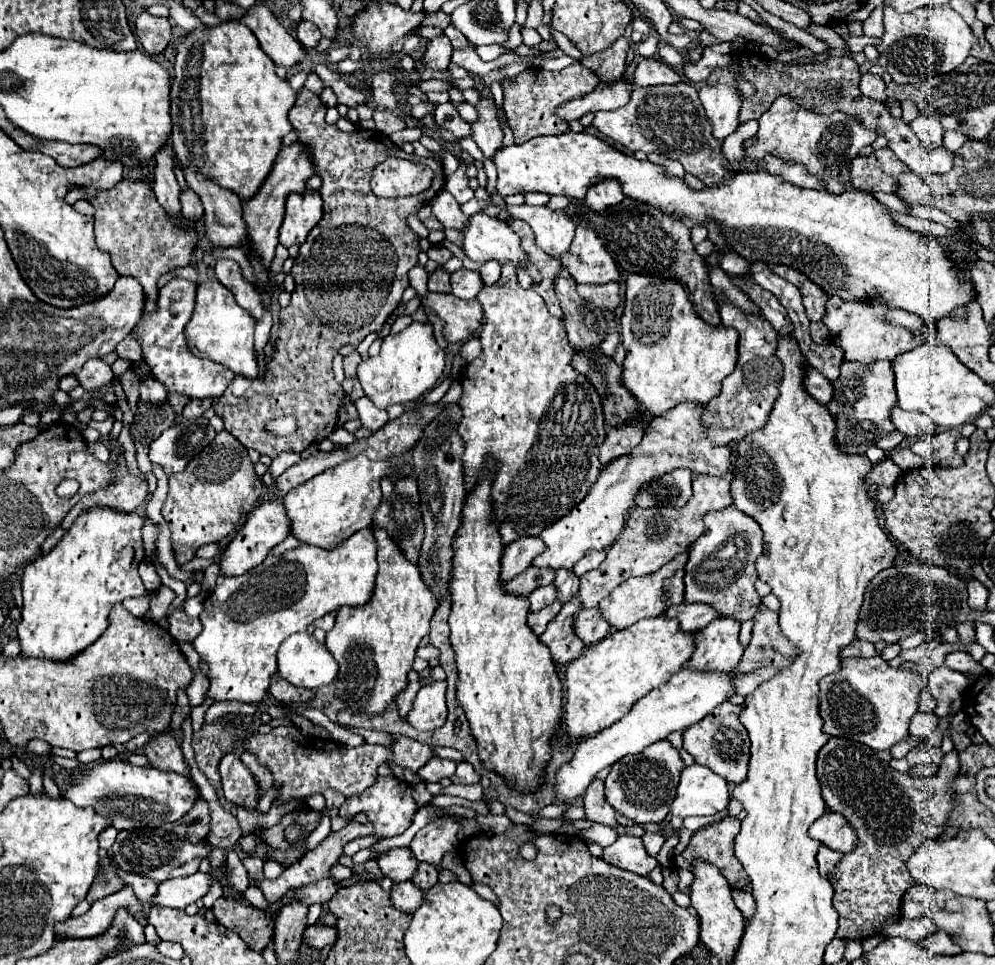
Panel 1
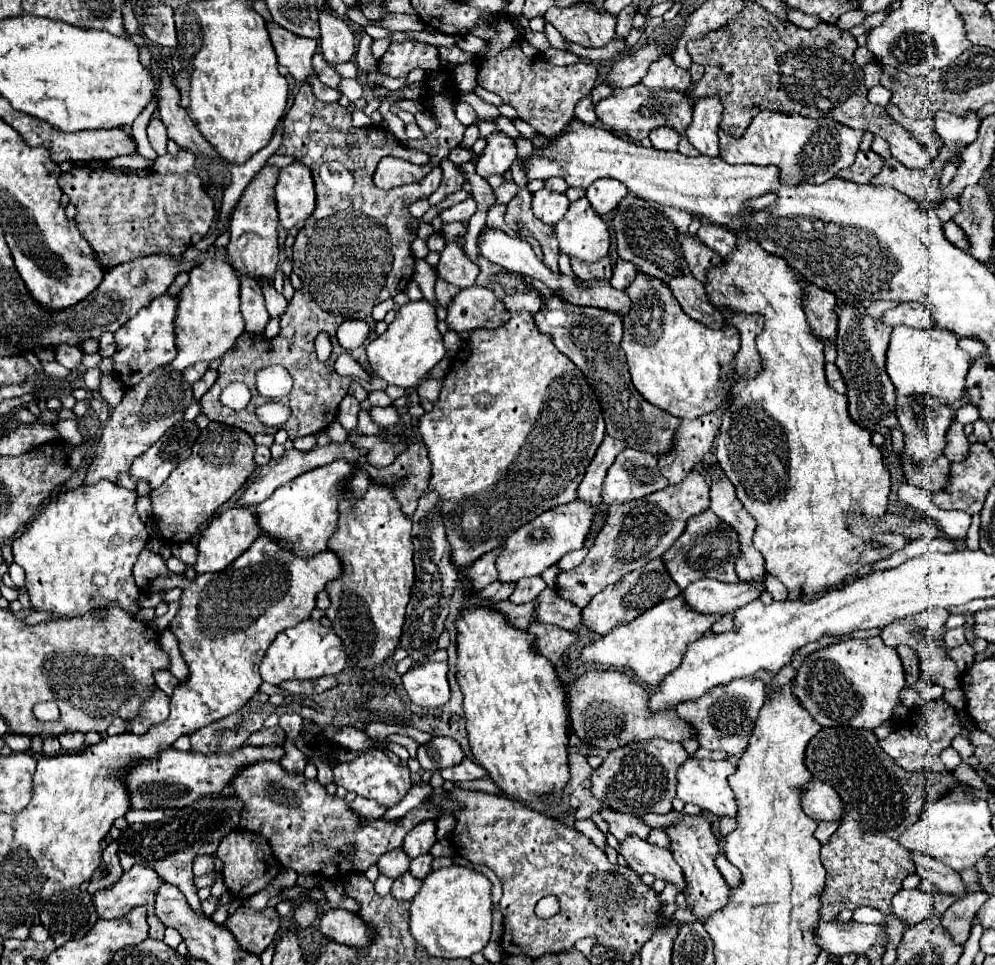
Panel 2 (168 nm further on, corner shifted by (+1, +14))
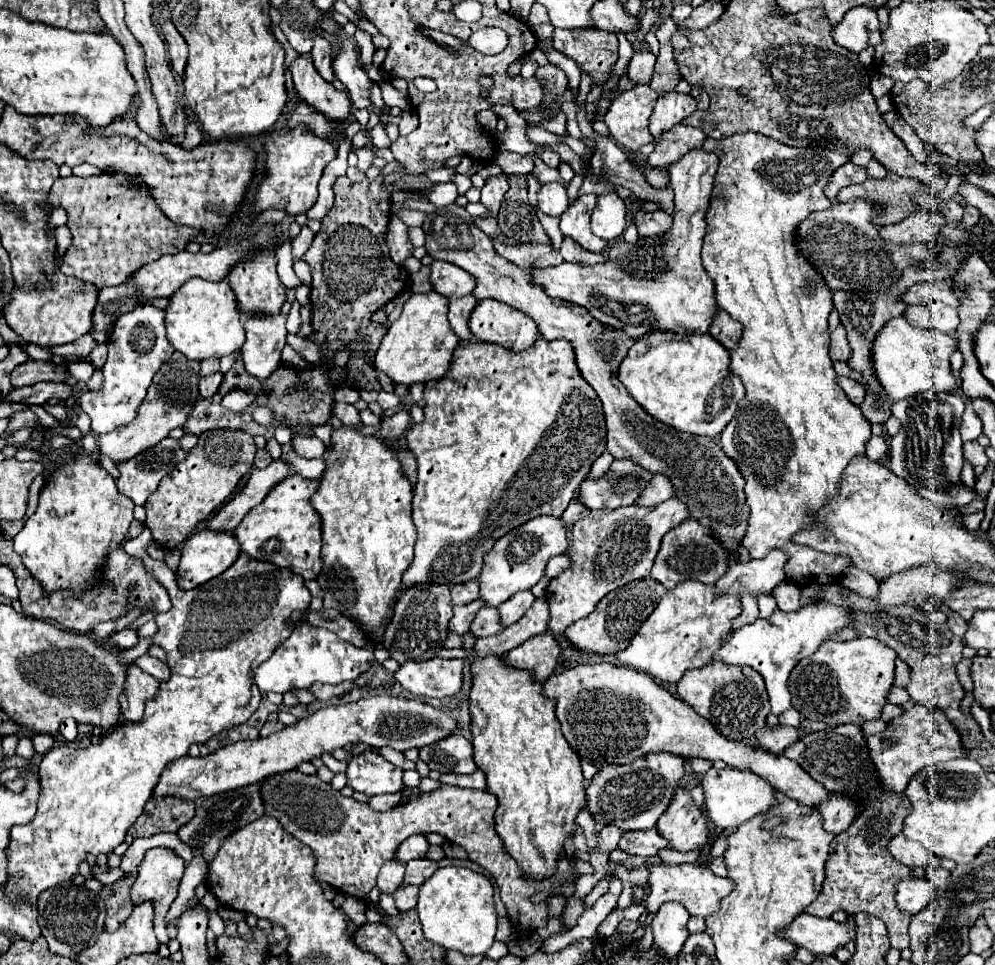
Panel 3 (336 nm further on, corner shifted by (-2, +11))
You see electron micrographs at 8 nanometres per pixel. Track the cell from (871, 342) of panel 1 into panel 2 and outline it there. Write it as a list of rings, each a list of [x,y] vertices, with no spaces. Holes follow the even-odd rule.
[[[899,303],[897,307],[883,313],[881,323],[889,327],[905,325],[905,327],[917,327],[917,329],[929,329],[935,325],[933,313],[929,313],[929,309],[925,309],[921,303]]]

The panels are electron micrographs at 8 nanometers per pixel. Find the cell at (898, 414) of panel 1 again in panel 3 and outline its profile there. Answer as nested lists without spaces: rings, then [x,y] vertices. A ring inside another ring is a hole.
[[[946,392],[946,400],[936,400],[934,394],[920,394],[892,404],[892,414],[902,422],[902,428],[890,440],[890,470],[914,486],[918,496],[944,510],[958,510],[976,498],[976,492],[960,480],[962,412],[964,400],[954,392]]]

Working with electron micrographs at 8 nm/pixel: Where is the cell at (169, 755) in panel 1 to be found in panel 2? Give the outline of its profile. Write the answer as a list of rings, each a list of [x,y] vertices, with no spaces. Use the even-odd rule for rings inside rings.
[[[157,689],[155,695],[143,703],[139,715],[141,715],[141,721],[137,717],[135,721],[129,723],[129,729],[135,735],[143,735],[145,731],[149,731],[151,725],[163,723],[169,717],[169,697],[161,689]]]

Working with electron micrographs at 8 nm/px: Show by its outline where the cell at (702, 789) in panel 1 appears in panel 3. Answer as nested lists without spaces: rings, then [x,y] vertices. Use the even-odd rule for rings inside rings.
[[[710,768],[702,778],[702,786],[706,794],[706,812],[718,828],[740,826],[746,820],[752,820],[754,816],[764,814],[776,806],[776,790],[772,788],[772,784],[768,784],[766,780],[748,770],[744,772],[736,768],[724,768],[724,770]]]

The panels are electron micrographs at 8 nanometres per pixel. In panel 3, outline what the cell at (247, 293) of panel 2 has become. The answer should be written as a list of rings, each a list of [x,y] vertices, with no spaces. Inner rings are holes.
[[[248,316],[244,322],[246,340],[242,344],[244,368],[256,380],[266,380],[280,368],[280,352],[286,344],[286,316]]]

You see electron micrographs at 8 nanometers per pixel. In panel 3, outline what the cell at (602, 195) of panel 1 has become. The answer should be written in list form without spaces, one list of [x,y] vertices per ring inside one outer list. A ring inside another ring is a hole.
[[[604,194],[592,212],[592,232],[608,242],[626,230],[626,206],[618,194]]]

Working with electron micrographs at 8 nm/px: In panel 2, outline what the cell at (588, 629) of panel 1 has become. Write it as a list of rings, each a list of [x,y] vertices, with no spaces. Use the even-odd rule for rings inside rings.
[[[543,589],[537,597],[537,621],[557,623],[567,631],[577,631],[581,623],[581,607],[565,601],[553,589]]]

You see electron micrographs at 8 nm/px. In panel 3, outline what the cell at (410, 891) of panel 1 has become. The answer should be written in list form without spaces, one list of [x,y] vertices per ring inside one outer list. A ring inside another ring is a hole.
[[[402,884],[396,892],[394,892],[394,900],[396,900],[396,908],[400,912],[408,912],[416,906],[418,902],[418,888],[416,886],[408,886],[408,884]]]

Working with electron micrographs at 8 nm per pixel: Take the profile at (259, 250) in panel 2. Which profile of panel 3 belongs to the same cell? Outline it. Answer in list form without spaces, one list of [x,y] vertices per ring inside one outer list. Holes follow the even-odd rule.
[[[258,250],[250,258],[236,264],[228,276],[228,284],[236,294],[236,304],[238,304],[240,312],[246,316],[258,316],[258,314],[276,316],[276,314],[280,314],[282,304],[286,302],[286,286],[280,282],[278,274],[276,274],[276,252]]]

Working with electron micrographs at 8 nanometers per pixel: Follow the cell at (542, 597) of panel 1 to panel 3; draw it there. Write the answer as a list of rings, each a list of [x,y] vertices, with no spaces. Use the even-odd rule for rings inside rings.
[[[524,590],[524,592],[518,592],[516,596],[512,596],[510,600],[506,600],[504,604],[500,604],[500,608],[498,608],[500,624],[506,628],[506,626],[518,622],[524,616],[524,612],[532,606],[532,602],[534,602],[532,592]]]

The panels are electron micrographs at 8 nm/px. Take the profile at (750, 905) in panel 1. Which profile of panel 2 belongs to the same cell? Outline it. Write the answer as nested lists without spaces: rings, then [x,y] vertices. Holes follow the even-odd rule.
[[[719,853],[719,857],[717,857],[717,869],[721,871],[721,875],[725,877],[725,881],[727,881],[733,889],[741,885],[741,881],[743,881],[741,871],[739,871],[735,865],[731,865],[723,853]]]

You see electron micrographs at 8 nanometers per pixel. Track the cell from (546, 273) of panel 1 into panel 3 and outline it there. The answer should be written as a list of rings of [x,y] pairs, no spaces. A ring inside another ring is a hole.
[[[493,240],[494,248],[506,260],[518,266],[532,266],[532,268],[548,268],[562,264],[562,256],[550,244],[524,244],[520,246],[505,246],[498,240]]]

